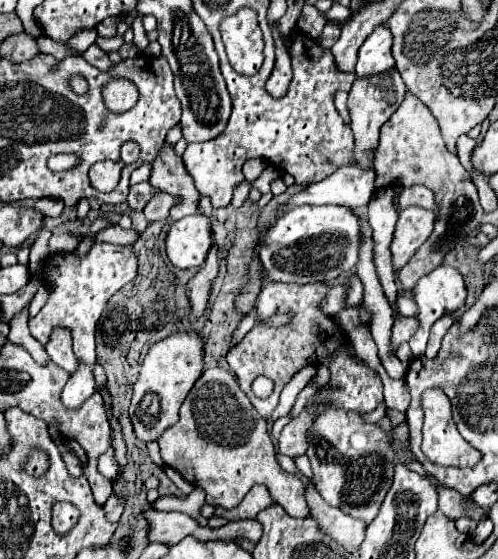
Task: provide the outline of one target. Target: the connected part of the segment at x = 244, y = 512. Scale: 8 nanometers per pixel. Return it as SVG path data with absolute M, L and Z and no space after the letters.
M258 484L258 486L252 486L252 488L250 488L250 492L244 496L244 500L242 500L236 508L224 510L224 508L218 506L218 508L214 510L214 514L216 514L216 516L222 516L222 518L226 518L226 520L256 518L256 514L258 514L262 508L270 506L272 502L274 502L274 500L272 500L270 492L266 490L266 486L264 486L264 484Z

